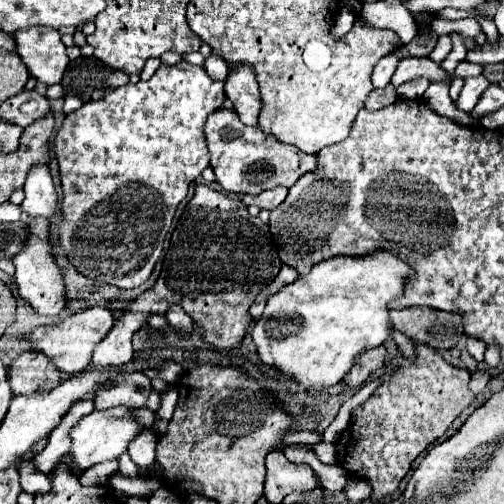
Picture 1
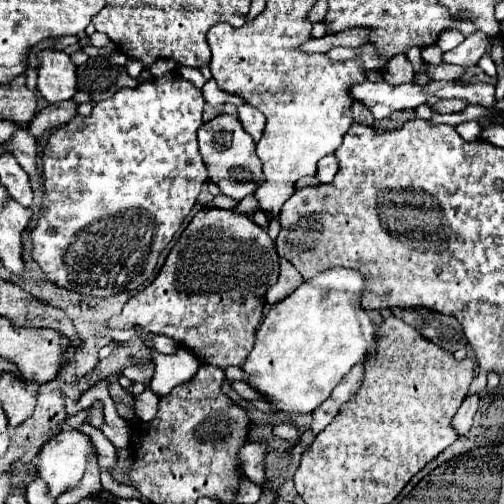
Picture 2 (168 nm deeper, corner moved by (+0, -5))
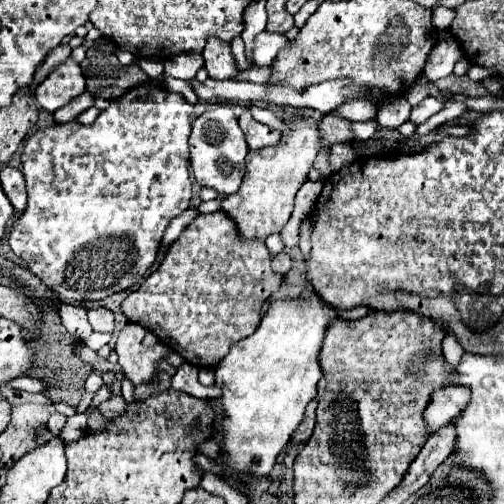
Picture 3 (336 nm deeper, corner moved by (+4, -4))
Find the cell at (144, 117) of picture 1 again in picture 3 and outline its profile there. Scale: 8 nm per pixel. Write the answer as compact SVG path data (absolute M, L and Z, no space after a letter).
M154 80L126 92L124 98L110 100L110 106L100 112L100 116L90 126L82 126L76 122L56 124L46 130L38 130L32 136L28 136L24 148L22 148L22 166L24 166L24 180L26 180L26 192L28 192L28 206L26 210L12 222L8 232L8 244L16 256L20 256L28 270L36 274L60 300L68 302L98 302L104 300L116 292L128 290L142 276L148 272L148 268L154 264L162 234L172 218L180 216L190 206L192 196L192 182L190 182L190 160L188 160L188 136L190 136L190 124L192 124L192 106L178 94L170 94L162 90L162 86Z

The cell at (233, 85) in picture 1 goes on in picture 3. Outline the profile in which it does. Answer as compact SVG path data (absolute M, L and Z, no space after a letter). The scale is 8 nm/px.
M244 112L240 116L240 128L246 134L246 142L248 142L250 150L258 150L258 148L264 148L264 146L274 146L274 144L280 144L280 140L282 140L282 132L272 130L270 126L256 122L250 116L250 112Z

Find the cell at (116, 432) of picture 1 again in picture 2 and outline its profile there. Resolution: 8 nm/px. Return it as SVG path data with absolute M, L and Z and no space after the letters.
M78 429L62 431L60 435L56 435L52 441L48 441L42 447L42 451L40 451L38 459L36 459L36 467L38 467L38 477L48 483L52 497L58 497L60 493L64 493L68 489L74 489L80 483L92 451L94 451L94 457L98 459L98 449L94 445L92 437L78 431Z

